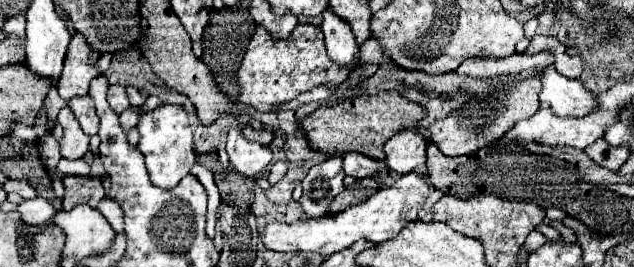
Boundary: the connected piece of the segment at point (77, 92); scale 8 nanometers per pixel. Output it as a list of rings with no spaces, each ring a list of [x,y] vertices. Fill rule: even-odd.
[[[74,34],[68,52],[64,58],[64,70],[58,80],[58,94],[62,100],[70,100],[72,96],[84,96],[88,94],[88,84],[92,78],[96,78],[100,72],[94,68],[100,54],[96,50],[90,50],[82,34]]]

